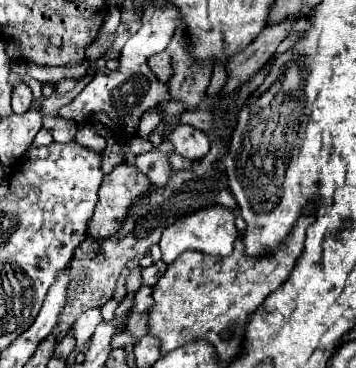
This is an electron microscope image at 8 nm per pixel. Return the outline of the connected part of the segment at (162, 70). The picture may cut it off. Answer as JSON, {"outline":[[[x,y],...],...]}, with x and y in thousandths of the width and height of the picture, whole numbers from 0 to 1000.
{"outline":[[[463,139],[447,144],[447,149],[419,155],[419,182],[424,182],[424,193],[441,204],[441,215],[452,215],[452,220],[475,220],[480,204],[486,204],[480,155],[475,155]]]}

